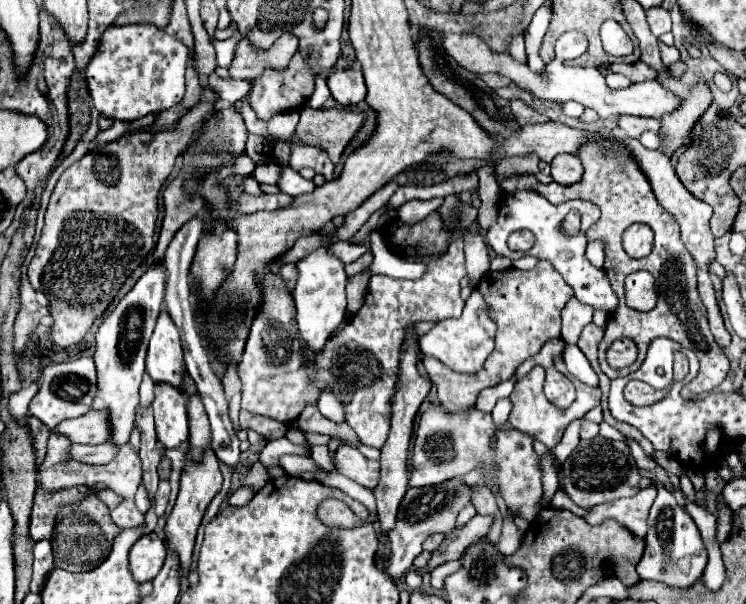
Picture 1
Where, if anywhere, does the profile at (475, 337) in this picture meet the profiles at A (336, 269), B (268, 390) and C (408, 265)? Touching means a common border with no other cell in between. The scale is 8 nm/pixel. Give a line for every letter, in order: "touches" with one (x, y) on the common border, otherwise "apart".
A: apart
B: touches (454, 317)
C: apart

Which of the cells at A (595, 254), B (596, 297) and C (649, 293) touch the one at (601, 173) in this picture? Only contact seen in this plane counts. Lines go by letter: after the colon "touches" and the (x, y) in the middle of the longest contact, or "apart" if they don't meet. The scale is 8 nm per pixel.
A: touches (603, 247)
B: touches (563, 202)
C: touches (655, 291)

